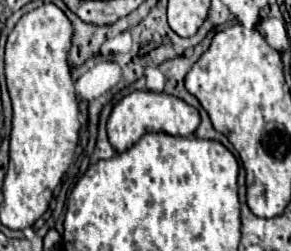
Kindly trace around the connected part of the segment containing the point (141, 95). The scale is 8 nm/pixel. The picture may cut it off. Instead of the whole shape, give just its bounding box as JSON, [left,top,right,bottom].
[106,90,200,152]

